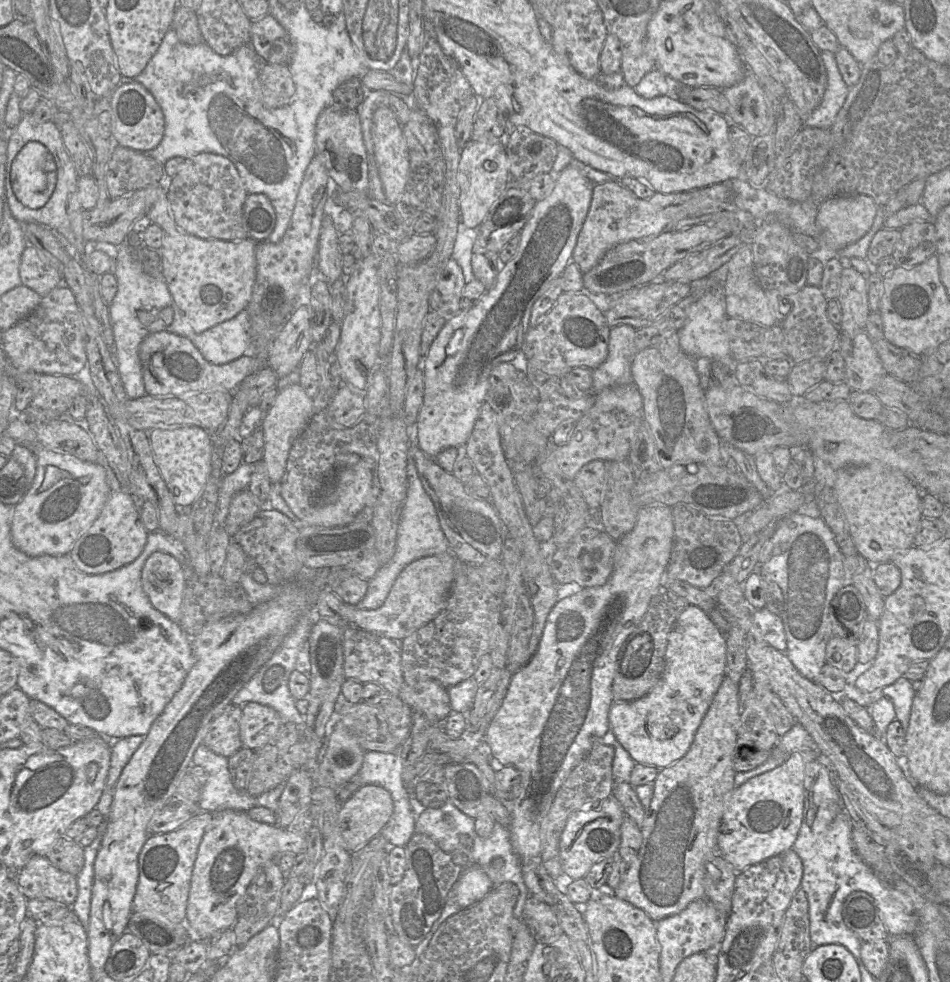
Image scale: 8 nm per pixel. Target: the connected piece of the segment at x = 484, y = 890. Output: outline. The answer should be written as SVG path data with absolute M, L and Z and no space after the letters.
M470 865L456 882L453 892L461 909L482 900L493 889L489 876L480 867Z

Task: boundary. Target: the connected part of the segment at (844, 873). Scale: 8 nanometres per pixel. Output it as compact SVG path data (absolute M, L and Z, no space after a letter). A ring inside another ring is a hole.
M795 722L785 735L779 737L771 750L771 756L761 765L748 772L735 773L734 788L781 765L795 751L806 756L803 782L804 812L793 849L803 864L800 888L804 890L808 900L810 939L813 947L840 944L858 963L863 963L860 957L863 942L846 927L842 917L843 902L855 891L865 892L874 899L880 918L890 936L914 936L919 930L919 916L912 899L892 883L886 882L856 852L851 837L853 823L844 810L841 796L831 780L831 771L817 761L817 746L809 733L801 724Z

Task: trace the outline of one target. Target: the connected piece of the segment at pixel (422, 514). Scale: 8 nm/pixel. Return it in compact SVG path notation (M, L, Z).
M411 457L407 461L407 480L407 494L399 514L394 555L386 565L380 566L376 575L369 580L367 592L360 602L360 607L363 609L375 610L382 606L395 580L411 562L423 557L450 552L449 543L441 529L434 503L425 491Z

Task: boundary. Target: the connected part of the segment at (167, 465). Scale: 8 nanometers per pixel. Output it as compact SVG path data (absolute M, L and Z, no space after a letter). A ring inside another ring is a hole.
M183 425L175 429L154 428L149 442L154 461L179 509L191 507L207 484L212 471L211 434L196 425Z

